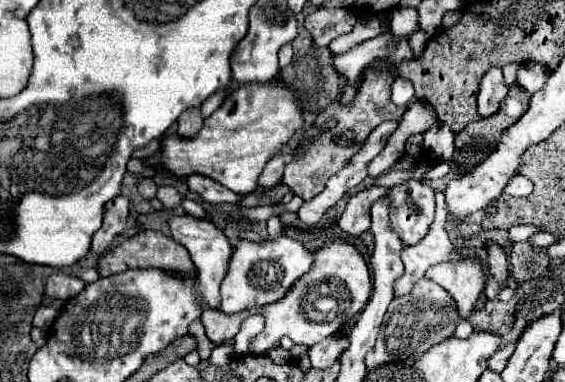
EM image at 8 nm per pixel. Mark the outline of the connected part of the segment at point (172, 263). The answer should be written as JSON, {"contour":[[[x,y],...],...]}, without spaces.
{"contour":[[[144,230],[138,236],[124,240],[120,246],[116,246],[116,250],[106,252],[98,260],[98,268],[100,268],[100,276],[112,276],[118,272],[126,272],[128,268],[160,268],[164,272],[174,272],[176,276],[182,278],[196,276],[188,250],[182,248],[182,244],[174,242],[172,238],[166,238],[162,232],[154,232],[154,230]]]}

